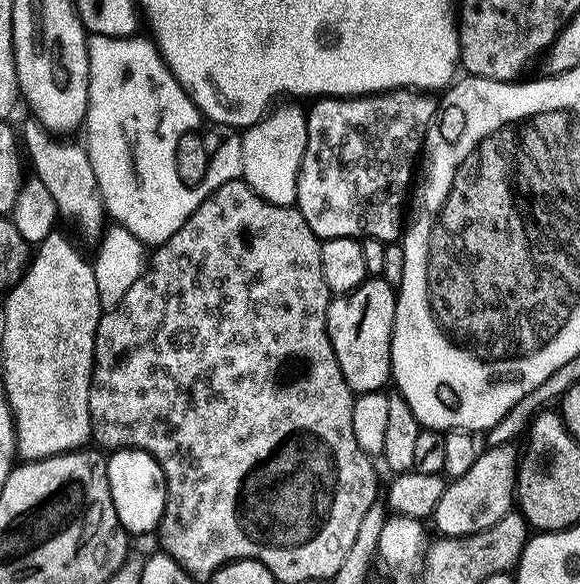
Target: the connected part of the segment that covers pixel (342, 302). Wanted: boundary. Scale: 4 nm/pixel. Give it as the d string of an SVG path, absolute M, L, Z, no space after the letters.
M370 278L355 292L331 299L328 334L336 350L348 386L356 394L379 392L392 380L392 338L396 322L398 294L386 278Z

